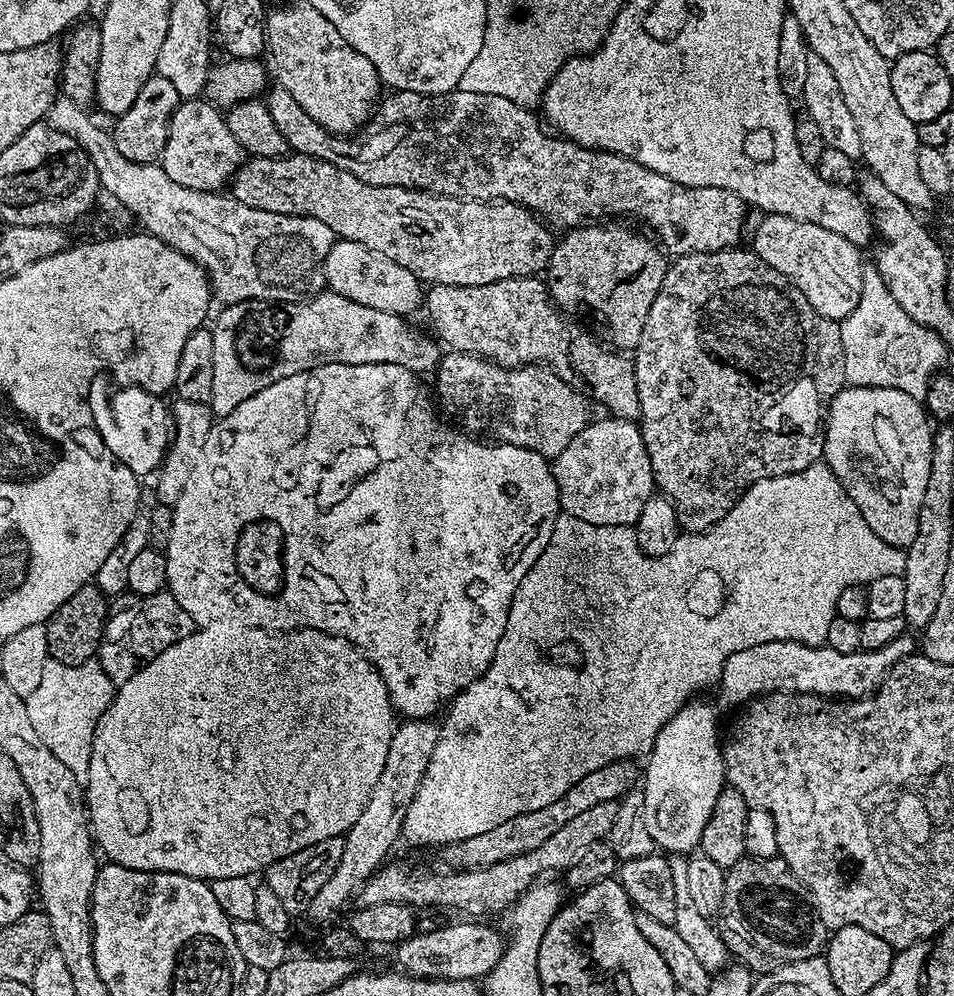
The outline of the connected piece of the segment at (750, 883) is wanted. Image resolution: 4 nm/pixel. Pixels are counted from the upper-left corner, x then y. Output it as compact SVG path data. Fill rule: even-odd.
M745 855L744 859L739 860L733 868L727 869L724 878L724 897L722 898L718 916L719 919L724 919L721 924L718 924L718 931L720 935L724 937L724 945L727 946L729 953L731 953L733 957L740 956L740 958L738 958L739 963L756 974L763 974L775 968L778 964L789 964L790 962L805 960L811 956L821 955L822 949L826 944L826 929L824 923L820 921L820 916L816 913L816 909L813 908L811 899L801 886L800 880L790 870L790 866L787 862L780 859L779 855L770 858L756 858Z

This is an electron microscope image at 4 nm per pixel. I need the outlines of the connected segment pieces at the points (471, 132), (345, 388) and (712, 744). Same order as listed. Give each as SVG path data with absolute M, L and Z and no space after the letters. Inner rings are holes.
M279 86L269 87L266 103L278 134L282 134L285 145L293 153L330 162L362 178L362 182L370 186L418 188L422 192L433 192L435 196L453 196L459 200L513 200L515 204L521 204L543 218L556 230L578 228L582 222L633 216L648 223L647 231L655 237L661 249L673 257L691 252L721 252L723 248L735 248L741 243L746 205L738 194L714 186L682 186L662 174L654 174L654 170L646 170L646 166L625 156L599 152L596 148L583 148L573 140L565 140L563 136L545 130L538 116L536 121L532 110L510 102L510 98L459 90L441 96L397 91L386 96L379 101L378 112L380 108L380 116L388 129L366 137L364 144L352 140L356 138L341 138L318 126L318 122L314 122L314 118L310 118L310 114L306 114L298 102L294 102L290 90Z
M323 364L310 370L302 370L302 374L290 374L290 378L282 378L274 382L274 386L266 386L266 390L258 390L254 398L246 398L238 410L223 417L219 421L218 431L202 446L202 454L198 454L198 462L194 462L194 470L190 470L190 478L186 478L186 486L178 494L175 504L171 505L172 525L168 542L162 548L165 558L165 585L166 591L175 598L178 606L190 614L196 628L210 628L213 626L242 626L243 628L261 628L267 632L292 632L295 628L313 628L322 630L326 634L334 634L338 638L346 638L357 648L366 659L378 670L382 682L388 687L388 697L393 709L401 717L409 720L427 720L435 717L440 707L443 709L457 694L469 688L479 676L490 666L494 658L494 650L502 638L502 630L506 630L506 618L512 605L514 594L522 582L522 578L538 562L542 550L546 550L546 542L550 542L550 530L554 530L554 522L561 516L560 495L556 475L552 473L552 464L549 457L538 454L529 448L519 448L509 444L495 442L481 442L463 430L457 430L451 423L443 419L436 420L437 409L427 404L420 397L420 388L416 385L417 377L410 370L393 364L367 364L354 366L353 364Z
M704 698L682 705L658 730L646 756L648 768L646 764L642 772L646 827L655 847L668 854L688 854L699 849L702 830L706 830L714 802L718 802L718 794L726 786L720 720L715 706L700 699Z

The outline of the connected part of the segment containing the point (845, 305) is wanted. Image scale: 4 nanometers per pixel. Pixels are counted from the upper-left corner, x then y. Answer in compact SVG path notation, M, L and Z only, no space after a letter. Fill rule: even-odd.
M764 214L759 217L756 229L752 232L751 251L756 253L766 266L774 266L778 274L782 274L785 280L796 291L801 292L806 302L822 318L827 320L845 320L858 306L858 298L862 298L862 282L864 281L865 261L860 261L861 249L852 244L846 238L834 234L834 230L822 230L822 226L814 226L814 222L802 222L785 216L773 216Z

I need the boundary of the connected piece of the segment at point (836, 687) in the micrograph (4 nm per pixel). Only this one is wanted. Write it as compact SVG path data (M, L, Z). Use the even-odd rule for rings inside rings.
M902 635L874 651L859 650L850 654L827 646L806 646L793 640L762 642L758 646L738 650L738 654L730 654L719 680L730 680L730 684L736 684L736 706L747 705L774 692L861 699L875 692L890 669L915 651L914 640L910 636Z

